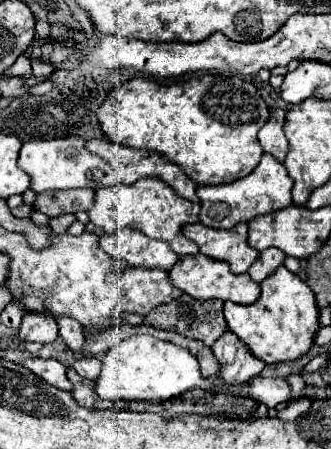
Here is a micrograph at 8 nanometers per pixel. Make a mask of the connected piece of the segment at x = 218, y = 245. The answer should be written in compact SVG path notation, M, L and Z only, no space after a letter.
M197 222L187 224L183 234L199 246L201 254L229 262L235 274L247 272L247 268L259 258L259 252L247 244L247 222L239 222L229 230L215 230Z

